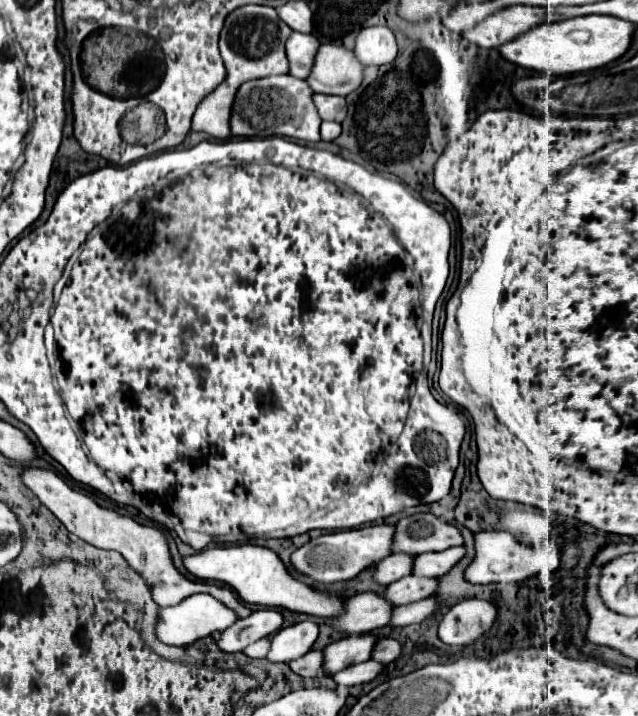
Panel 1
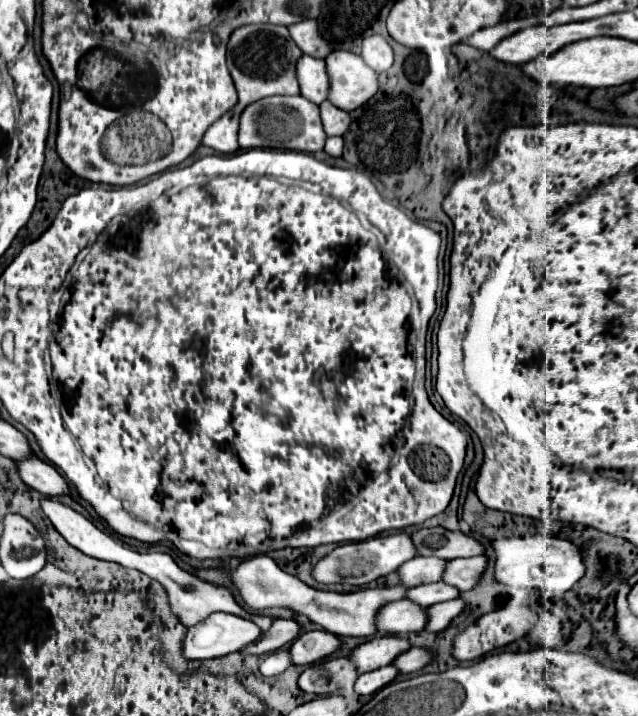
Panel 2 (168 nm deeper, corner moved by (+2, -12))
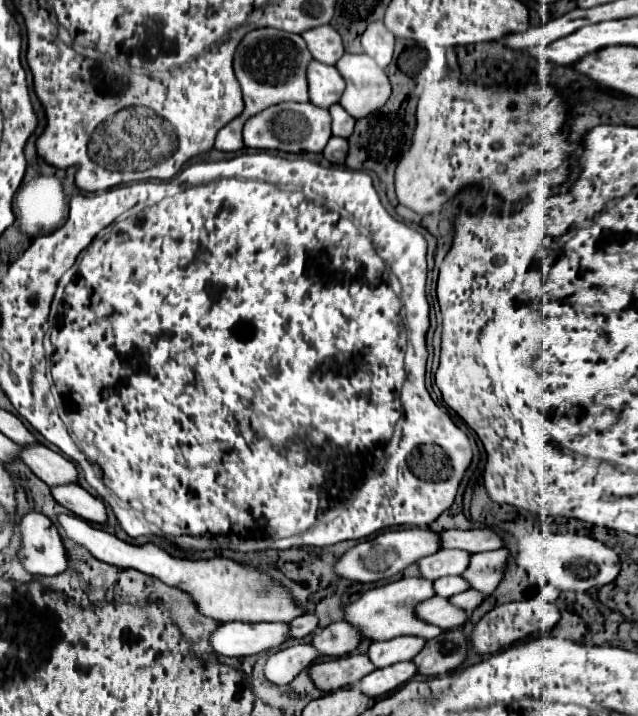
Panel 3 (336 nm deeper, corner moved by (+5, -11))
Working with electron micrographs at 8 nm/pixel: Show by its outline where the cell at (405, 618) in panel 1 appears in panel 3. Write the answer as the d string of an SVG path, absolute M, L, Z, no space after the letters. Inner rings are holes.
M469 589L469 591L465 591L465 593L453 595L453 597L451 597L451 603L457 605L457 607L463 607L463 609L467 609L467 611L473 611L475 607L479 607L479 605L483 603L483 599L485 599L483 593L475 591L475 589Z

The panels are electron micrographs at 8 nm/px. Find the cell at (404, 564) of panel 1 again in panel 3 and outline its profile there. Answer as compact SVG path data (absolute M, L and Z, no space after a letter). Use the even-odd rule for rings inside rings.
M441 549L419 561L421 575L429 581L435 581L445 575L461 575L469 567L471 553L463 549Z

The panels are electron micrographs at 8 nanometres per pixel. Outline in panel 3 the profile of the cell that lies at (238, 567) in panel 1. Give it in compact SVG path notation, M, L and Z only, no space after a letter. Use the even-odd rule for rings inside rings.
M411 577L411 579L399 579L395 583L383 585L383 587L375 587L371 591L367 591L361 599L357 599L355 603L351 603L345 609L345 619L349 623L353 623L355 627L359 627L359 631L367 637L367 639L393 639L399 635L417 635L417 637L425 637L425 639L433 639L437 635L441 635L441 629L435 625L429 625L425 621L421 621L415 615L415 605L431 599L435 595L433 583L421 577Z

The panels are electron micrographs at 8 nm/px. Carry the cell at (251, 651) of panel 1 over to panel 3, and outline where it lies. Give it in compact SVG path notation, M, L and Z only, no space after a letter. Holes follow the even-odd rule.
M293 645L287 649L275 651L265 663L265 677L275 685L291 683L301 671L317 663L321 653L311 645Z

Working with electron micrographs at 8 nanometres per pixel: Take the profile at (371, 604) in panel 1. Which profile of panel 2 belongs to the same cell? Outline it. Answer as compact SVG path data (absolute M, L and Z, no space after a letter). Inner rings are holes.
M396 600L384 604L376 614L378 634L410 634L424 628L424 608L410 600Z

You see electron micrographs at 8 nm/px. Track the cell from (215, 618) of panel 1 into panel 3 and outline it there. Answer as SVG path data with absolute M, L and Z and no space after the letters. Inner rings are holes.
M223 623L211 633L215 653L247 657L271 651L289 641L289 623Z

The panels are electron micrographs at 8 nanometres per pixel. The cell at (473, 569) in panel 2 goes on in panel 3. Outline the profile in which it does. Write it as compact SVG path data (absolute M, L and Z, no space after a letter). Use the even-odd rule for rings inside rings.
M505 547L487 553L475 553L463 577L471 583L473 589L491 595L495 587L501 583L501 579L505 577L507 557L509 557L509 549Z

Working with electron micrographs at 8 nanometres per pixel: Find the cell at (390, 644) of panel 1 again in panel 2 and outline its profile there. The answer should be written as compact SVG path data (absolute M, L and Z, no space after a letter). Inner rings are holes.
M410 648L408 652L402 652L402 654L392 662L392 666L396 666L400 672L408 674L408 672L420 670L420 668L426 666L428 662L430 662L428 650L424 650L424 648Z

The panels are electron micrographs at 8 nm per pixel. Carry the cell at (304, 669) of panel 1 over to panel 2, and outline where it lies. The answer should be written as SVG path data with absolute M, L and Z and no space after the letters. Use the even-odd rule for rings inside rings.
M330 658L308 666L300 674L298 686L306 694L326 696L326 694L336 694L342 688L350 688L356 682L356 678L358 672L348 658Z

